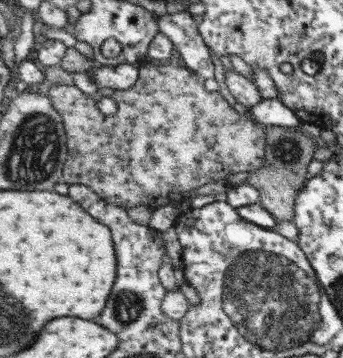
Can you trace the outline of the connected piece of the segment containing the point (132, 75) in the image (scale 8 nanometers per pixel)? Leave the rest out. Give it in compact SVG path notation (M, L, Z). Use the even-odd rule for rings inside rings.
M123 63L122 65L102 65L100 68L94 68L92 77L100 87L114 89L130 89L136 86L140 78L140 65Z

